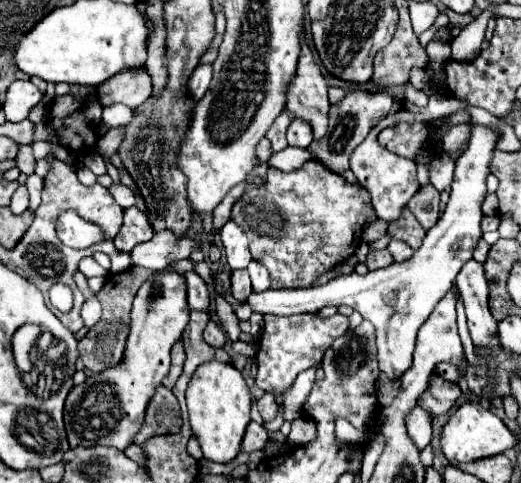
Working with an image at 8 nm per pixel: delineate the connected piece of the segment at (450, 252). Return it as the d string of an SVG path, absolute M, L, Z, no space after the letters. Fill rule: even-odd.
M470 123L472 135L468 149L456 159L454 181L450 201L440 215L438 223L428 229L424 243L414 251L412 259L406 263L394 263L384 269L370 271L366 275L346 275L334 277L320 287L308 289L268 289L262 293L252 293L248 303L256 313L274 313L274 315L294 315L294 313L316 313L326 305L350 305L366 321L374 325L376 347L378 347L378 367L386 373L388 379L400 379L402 373L412 363L412 353L416 345L416 333L422 323L428 319L436 303L448 293L454 285L454 279L460 267L472 259L482 229L482 201L486 197L486 177L490 175L492 155L500 139L500 129Z

